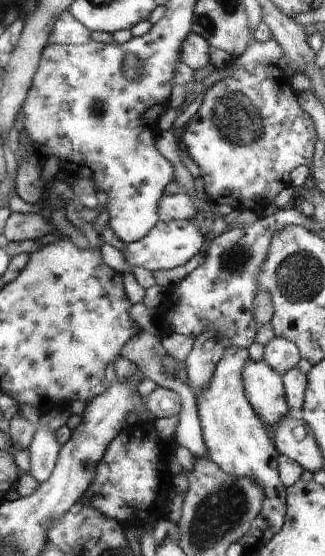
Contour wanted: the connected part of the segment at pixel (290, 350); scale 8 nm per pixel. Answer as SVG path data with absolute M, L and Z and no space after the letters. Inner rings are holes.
M274 337L265 345L262 361L279 376L296 367L302 358L297 345L283 337Z

